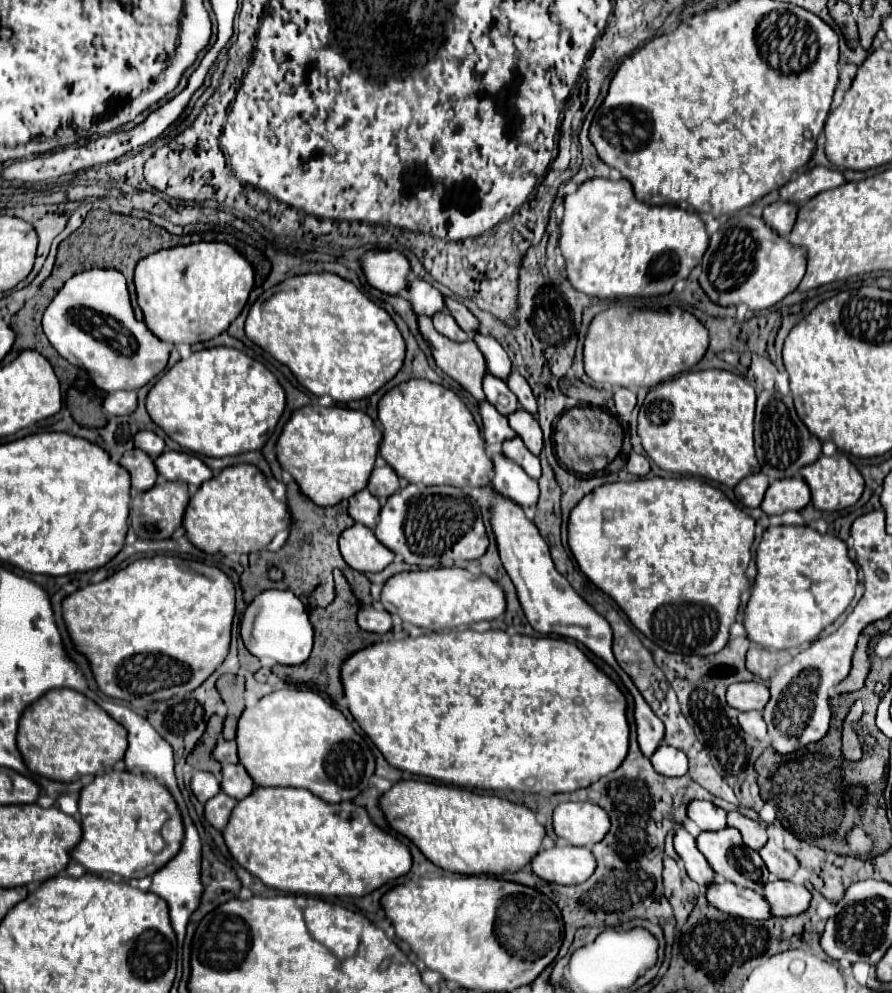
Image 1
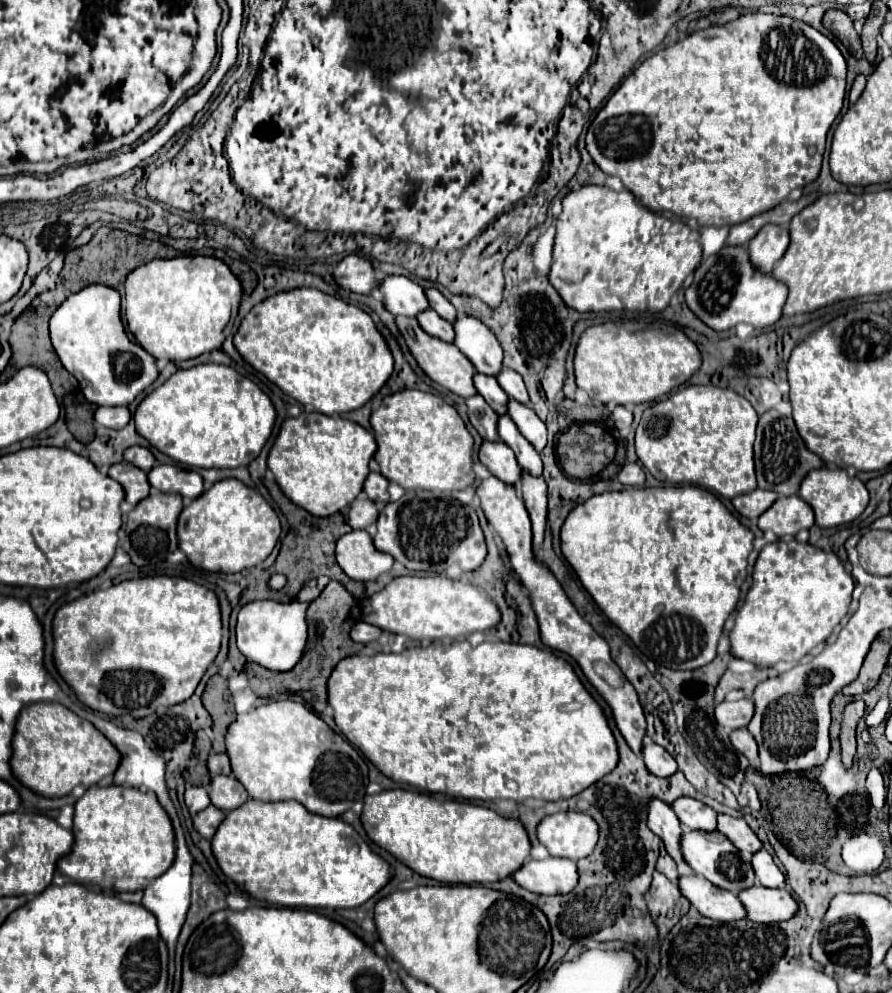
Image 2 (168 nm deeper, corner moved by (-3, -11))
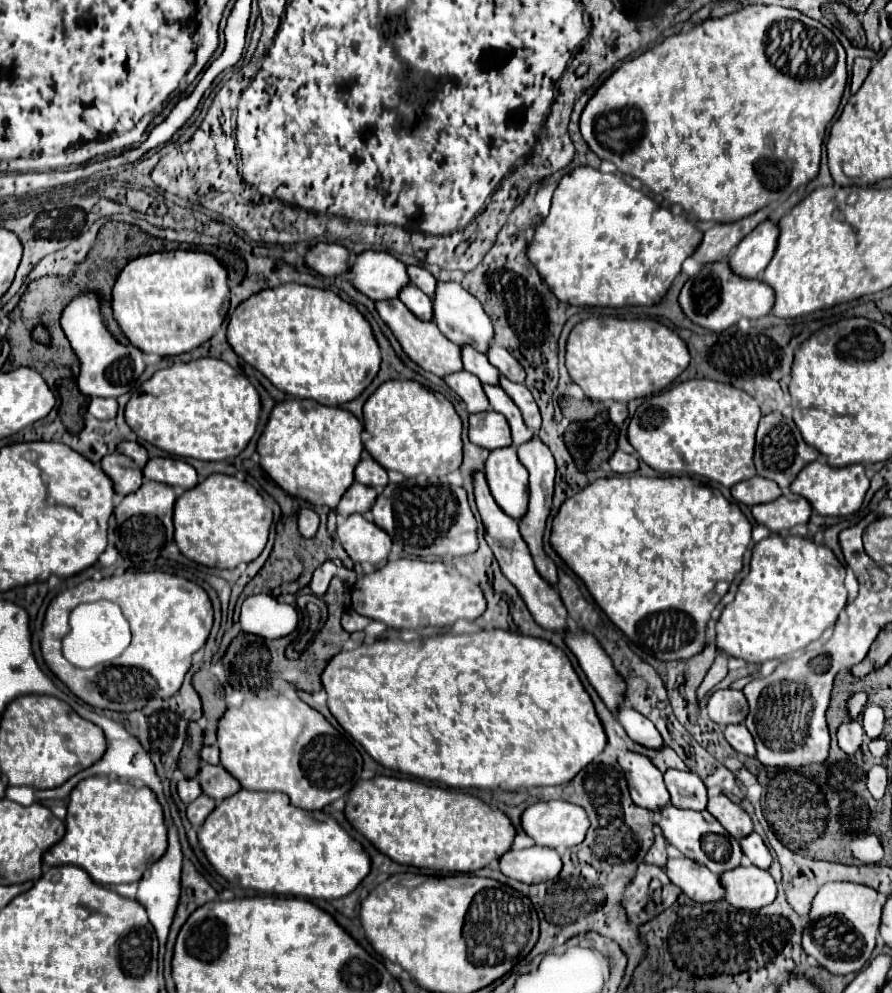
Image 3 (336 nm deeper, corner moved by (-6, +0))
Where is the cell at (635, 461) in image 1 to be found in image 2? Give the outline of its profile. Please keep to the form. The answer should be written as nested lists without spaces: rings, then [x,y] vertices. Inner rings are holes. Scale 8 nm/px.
[[[626,464],[620,474],[618,474],[618,480],[626,486],[642,486],[646,476],[644,476],[644,470],[638,466],[638,464]]]

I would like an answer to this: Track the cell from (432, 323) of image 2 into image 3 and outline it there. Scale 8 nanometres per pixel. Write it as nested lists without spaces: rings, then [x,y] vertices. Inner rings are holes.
[[[405,285],[405,287],[401,289],[399,299],[401,299],[401,301],[405,303],[405,307],[407,307],[413,315],[417,315],[419,319],[423,319],[423,321],[431,321],[431,319],[433,319],[431,299],[429,299],[423,291],[419,291],[417,287]]]

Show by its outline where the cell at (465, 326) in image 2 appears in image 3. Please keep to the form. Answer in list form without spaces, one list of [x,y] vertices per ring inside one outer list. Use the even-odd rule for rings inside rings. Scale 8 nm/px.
[[[437,283],[437,291],[433,295],[433,321],[437,323],[439,331],[453,341],[455,345],[471,345],[473,349],[487,353],[489,343],[493,339],[493,325],[491,319],[487,317],[487,313],[483,311],[481,303],[469,295],[469,291],[465,291],[459,283]]]

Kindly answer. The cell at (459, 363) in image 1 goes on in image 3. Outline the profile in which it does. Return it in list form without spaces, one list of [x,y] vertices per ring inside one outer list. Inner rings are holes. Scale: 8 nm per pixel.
[[[399,299],[377,301],[375,309],[377,309],[379,317],[387,323],[387,327],[393,331],[393,335],[397,337],[397,341],[401,343],[401,347],[409,355],[409,359],[415,361],[421,369],[431,371],[431,373],[435,373],[439,377],[463,369],[459,347],[455,343],[451,343],[449,339],[445,339],[445,335],[437,329],[437,325],[433,321],[417,321],[417,317],[411,315],[411,311],[405,309]]]

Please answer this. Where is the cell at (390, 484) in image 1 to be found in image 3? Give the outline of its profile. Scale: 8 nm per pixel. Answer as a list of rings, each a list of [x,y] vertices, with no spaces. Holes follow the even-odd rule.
[[[365,459],[365,461],[359,461],[357,467],[355,467],[355,479],[363,485],[369,485],[369,487],[377,487],[377,485],[387,485],[387,471],[375,463],[373,459]]]

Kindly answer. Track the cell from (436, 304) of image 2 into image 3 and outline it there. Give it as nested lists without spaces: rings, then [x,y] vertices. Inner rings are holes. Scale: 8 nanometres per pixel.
[[[407,265],[407,275],[409,275],[409,281],[415,287],[419,287],[423,293],[427,293],[429,297],[433,297],[437,281],[435,281],[435,277],[429,271],[425,271],[423,267],[417,267],[417,265]]]

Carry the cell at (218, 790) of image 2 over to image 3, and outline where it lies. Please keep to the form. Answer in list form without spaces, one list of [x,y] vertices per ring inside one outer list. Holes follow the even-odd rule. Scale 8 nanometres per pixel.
[[[203,765],[199,769],[199,783],[207,797],[213,797],[217,803],[235,795],[241,787],[233,775],[229,775],[221,765]]]

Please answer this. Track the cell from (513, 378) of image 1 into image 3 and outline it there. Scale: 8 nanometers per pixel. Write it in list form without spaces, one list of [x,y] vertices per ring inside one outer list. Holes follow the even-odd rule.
[[[491,343],[489,351],[487,351],[487,359],[491,365],[495,365],[499,369],[501,375],[505,375],[507,379],[515,381],[515,383],[523,383],[525,381],[525,369],[521,367],[521,363],[505,349],[499,347],[495,343]]]

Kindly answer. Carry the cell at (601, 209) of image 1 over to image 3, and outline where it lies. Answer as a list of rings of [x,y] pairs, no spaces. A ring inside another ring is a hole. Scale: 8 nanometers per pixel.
[[[575,167],[571,173],[563,175],[563,179],[559,181],[555,193],[553,193],[553,203],[551,203],[551,209],[549,209],[549,215],[537,223],[535,227],[535,235],[531,239],[531,243],[527,245],[527,257],[529,261],[537,267],[541,279],[547,283],[549,291],[553,291],[553,295],[557,295],[559,301],[565,301],[569,305],[579,305],[579,307],[637,307],[637,305],[657,305],[669,285],[673,283],[673,279],[677,277],[677,273],[681,271],[681,263],[693,255],[693,251],[699,247],[703,239],[703,233],[695,229],[695,225],[691,221],[687,221],[683,215],[673,215],[669,209],[653,203],[647,195],[643,195],[641,191],[629,187],[621,177],[617,177],[615,173],[601,173],[593,167]]]

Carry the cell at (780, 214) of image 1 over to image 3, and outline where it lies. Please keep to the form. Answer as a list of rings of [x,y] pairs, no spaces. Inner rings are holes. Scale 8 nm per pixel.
[[[759,223],[749,235],[739,241],[735,251],[729,255],[727,263],[731,271],[743,279],[759,279],[773,257],[777,237],[777,223]]]

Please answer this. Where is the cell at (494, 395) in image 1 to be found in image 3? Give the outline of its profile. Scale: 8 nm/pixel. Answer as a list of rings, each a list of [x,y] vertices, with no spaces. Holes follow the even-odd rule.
[[[461,347],[461,361],[463,361],[463,369],[479,377],[481,383],[489,383],[489,385],[499,383],[499,371],[489,363],[487,355],[475,351],[473,347]]]

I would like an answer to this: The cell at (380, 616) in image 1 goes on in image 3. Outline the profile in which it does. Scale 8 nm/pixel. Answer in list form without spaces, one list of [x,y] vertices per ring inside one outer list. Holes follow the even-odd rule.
[[[347,611],[347,613],[343,613],[343,617],[341,617],[341,627],[343,627],[345,631],[349,631],[349,633],[353,633],[353,631],[363,631],[367,625],[369,625],[369,619],[365,619],[363,615],[357,615],[355,611]]]

